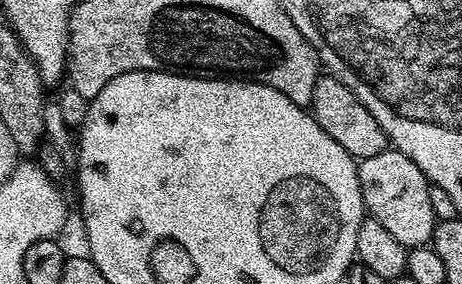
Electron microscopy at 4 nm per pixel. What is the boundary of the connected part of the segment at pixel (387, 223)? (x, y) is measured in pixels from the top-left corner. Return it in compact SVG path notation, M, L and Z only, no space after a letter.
M387 148L379 156L360 159L357 175L368 217L379 220L399 244L406 248L426 245L432 239L435 219L431 212L430 181L424 172L396 148Z

